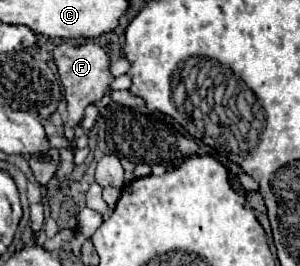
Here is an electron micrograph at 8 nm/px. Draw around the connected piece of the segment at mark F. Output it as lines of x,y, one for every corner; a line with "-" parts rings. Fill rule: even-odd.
63,41
51,51
51,59
59,69
61,83
65,87
65,99
67,99
67,119
63,123
63,137
73,143
75,129
81,123
83,109
95,101
99,101
105,93
111,93
109,85
113,81
113,75
109,73
109,57
97,43
85,43
85,45
71,45
69,41

